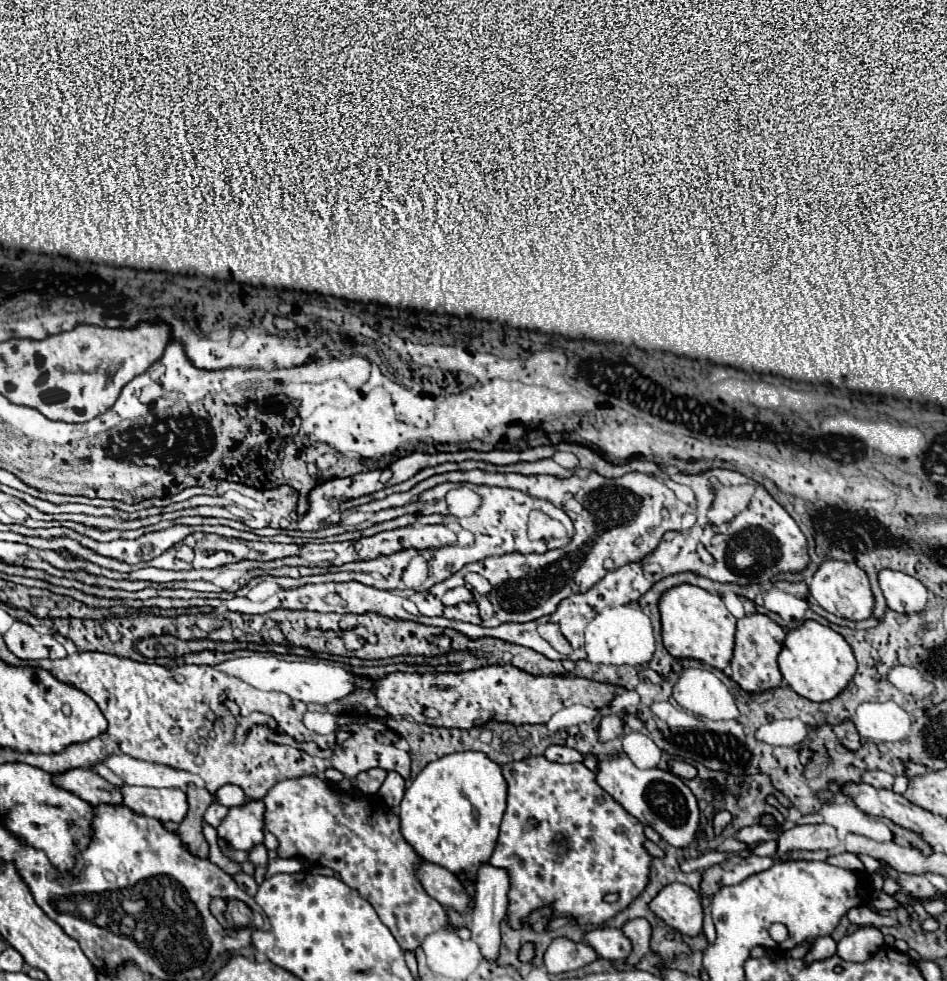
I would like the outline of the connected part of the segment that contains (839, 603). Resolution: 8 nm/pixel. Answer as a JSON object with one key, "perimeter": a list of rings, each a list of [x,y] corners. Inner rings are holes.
{"perimeter":[[[839,560],[823,562],[821,568],[815,572],[815,576],[811,578],[809,592],[821,608],[825,608],[827,612],[831,612],[835,616],[859,622],[859,620],[871,618],[871,614],[873,614],[875,598],[873,598],[867,574],[855,564],[847,564],[847,562],[839,562]]]}

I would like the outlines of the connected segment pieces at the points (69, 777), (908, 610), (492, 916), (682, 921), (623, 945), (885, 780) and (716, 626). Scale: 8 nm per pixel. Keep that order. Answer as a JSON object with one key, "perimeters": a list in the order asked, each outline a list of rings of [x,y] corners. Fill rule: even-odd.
{"perimeters":[[[[75,768],[67,770],[67,774],[53,776],[59,786],[65,790],[71,790],[73,794],[79,794],[85,802],[99,806],[99,804],[111,804],[119,806],[123,804],[123,794],[117,786],[109,784],[105,778],[101,778],[95,770],[89,768]]],[[[883,570],[879,574],[879,586],[887,600],[887,606],[899,614],[917,614],[925,610],[927,588],[903,572]]],[[[491,864],[479,870],[475,892],[475,908],[471,912],[471,940],[477,942],[481,956],[487,962],[499,958],[499,924],[507,912],[507,886],[509,878],[503,870],[495,870]]],[[[673,882],[659,890],[649,908],[665,920],[671,928],[685,936],[699,936],[703,932],[703,904],[695,890],[685,884]]],[[[597,928],[587,932],[585,942],[597,950],[601,958],[607,960],[625,960],[633,952],[631,940],[615,928]]],[[[869,770],[869,772],[865,772],[863,776],[861,776],[861,782],[865,782],[865,784],[871,784],[871,786],[875,786],[875,788],[885,788],[885,790],[889,790],[891,786],[893,786],[893,776],[891,774],[887,774],[887,772],[881,772],[881,770]]],[[[683,584],[667,590],[661,596],[659,610],[663,624],[663,644],[673,658],[693,658],[717,670],[725,670],[731,664],[737,620],[729,614],[721,596]]]]}

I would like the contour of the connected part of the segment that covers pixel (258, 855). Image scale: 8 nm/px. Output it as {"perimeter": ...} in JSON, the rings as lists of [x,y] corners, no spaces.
{"perimeter":[[[261,844],[257,846],[255,850],[249,852],[249,860],[257,866],[255,870],[255,880],[261,884],[263,882],[263,876],[265,876],[265,870],[267,870],[267,848]]]}

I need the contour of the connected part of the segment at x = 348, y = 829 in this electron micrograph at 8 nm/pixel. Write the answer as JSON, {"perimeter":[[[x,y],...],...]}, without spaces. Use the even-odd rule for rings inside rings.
{"perimeter":[[[299,776],[277,782],[263,804],[265,828],[279,840],[279,858],[315,858],[319,866],[335,870],[377,910],[403,950],[415,952],[429,934],[451,928],[447,910],[417,880],[421,858],[403,838],[399,814],[379,796],[345,792],[319,776]]]}

